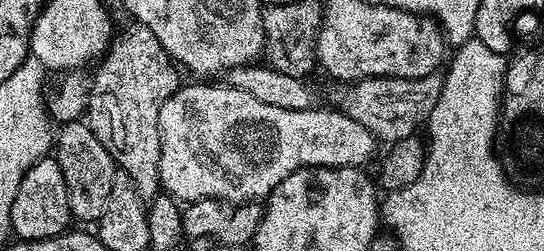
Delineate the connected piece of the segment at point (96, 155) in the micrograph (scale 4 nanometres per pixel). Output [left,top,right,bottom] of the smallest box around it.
[54,122,118,221]

